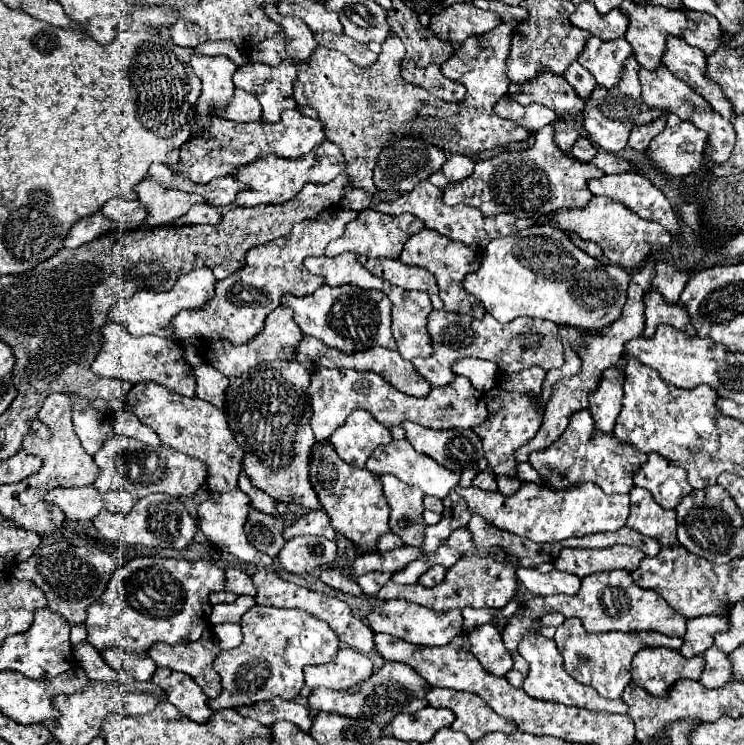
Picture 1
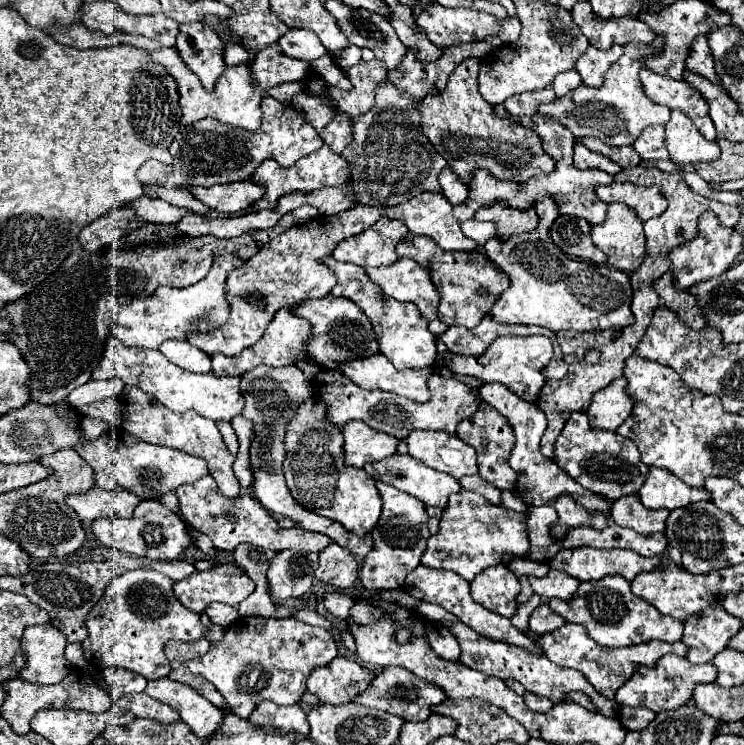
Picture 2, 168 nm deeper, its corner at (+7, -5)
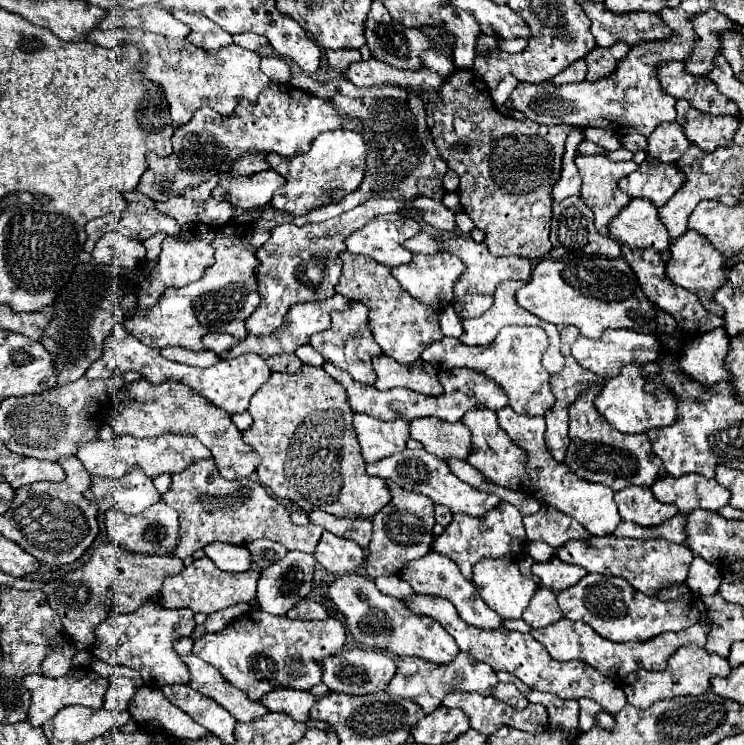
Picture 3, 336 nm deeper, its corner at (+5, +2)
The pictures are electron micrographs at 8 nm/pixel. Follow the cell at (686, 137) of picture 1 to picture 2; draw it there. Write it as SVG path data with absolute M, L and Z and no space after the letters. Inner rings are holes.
M672 110L670 122L666 124L666 146L674 164L696 164L712 162L720 156L716 142L708 142L698 134L696 126L680 112Z

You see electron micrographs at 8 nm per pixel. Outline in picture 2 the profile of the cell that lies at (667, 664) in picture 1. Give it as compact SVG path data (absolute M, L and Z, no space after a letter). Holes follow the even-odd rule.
M666 654L656 662L656 668L640 666L640 670L634 670L632 678L616 692L616 702L628 704L628 706L646 706L652 712L662 710L674 710L684 706L692 698L692 690L696 684L706 684L716 680L716 666L714 664L690 664L686 658L680 658L676 654Z

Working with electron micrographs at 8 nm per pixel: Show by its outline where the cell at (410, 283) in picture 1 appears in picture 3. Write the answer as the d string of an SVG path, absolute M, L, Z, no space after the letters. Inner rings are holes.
M446 251L434 255L414 255L412 263L392 267L392 275L412 297L424 305L432 305L436 311L446 309L452 303L452 287L462 275L462 271L466 271L464 263L456 255L450 255Z

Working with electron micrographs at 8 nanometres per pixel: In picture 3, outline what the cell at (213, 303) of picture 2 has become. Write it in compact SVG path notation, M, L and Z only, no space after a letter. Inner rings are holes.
M228 223L220 227L212 243L216 249L216 263L204 273L202 279L182 289L166 289L146 315L136 311L132 317L126 317L124 325L130 335L150 347L164 349L168 345L178 345L190 351L204 351L206 347L202 345L202 337L208 333L226 333L244 341L248 337L246 319L262 301L256 283L258 257L250 239L252 223Z

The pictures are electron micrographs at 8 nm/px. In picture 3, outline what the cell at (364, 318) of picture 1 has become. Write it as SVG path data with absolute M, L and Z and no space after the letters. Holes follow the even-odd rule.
M352 301L348 311L336 311L332 313L332 327L328 331L322 331L312 337L310 345L324 357L324 361L340 367L348 375L352 375L356 381L374 385L374 369L372 369L372 357L380 355L382 349L376 345L370 327L368 327L368 307L360 301Z

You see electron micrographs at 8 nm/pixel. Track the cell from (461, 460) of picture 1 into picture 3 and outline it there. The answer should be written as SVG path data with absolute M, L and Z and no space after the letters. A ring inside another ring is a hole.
M420 417L410 423L410 431L412 439L418 439L438 459L466 459L472 451L470 431L462 421L446 423L438 417Z

